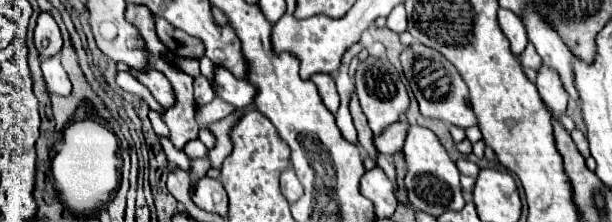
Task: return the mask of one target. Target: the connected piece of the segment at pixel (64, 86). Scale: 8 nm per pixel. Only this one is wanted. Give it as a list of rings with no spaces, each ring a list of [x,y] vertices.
[[[60,56],[48,58],[42,62],[42,74],[44,74],[44,84],[50,96],[54,94],[70,94],[72,84],[60,64]]]

